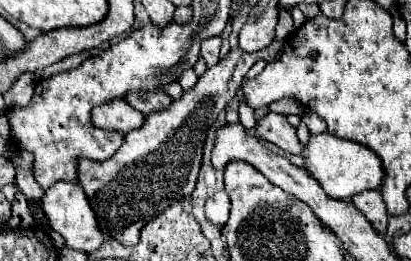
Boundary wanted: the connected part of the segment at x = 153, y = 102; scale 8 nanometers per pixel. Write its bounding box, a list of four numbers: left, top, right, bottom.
[125,89,171,113]

